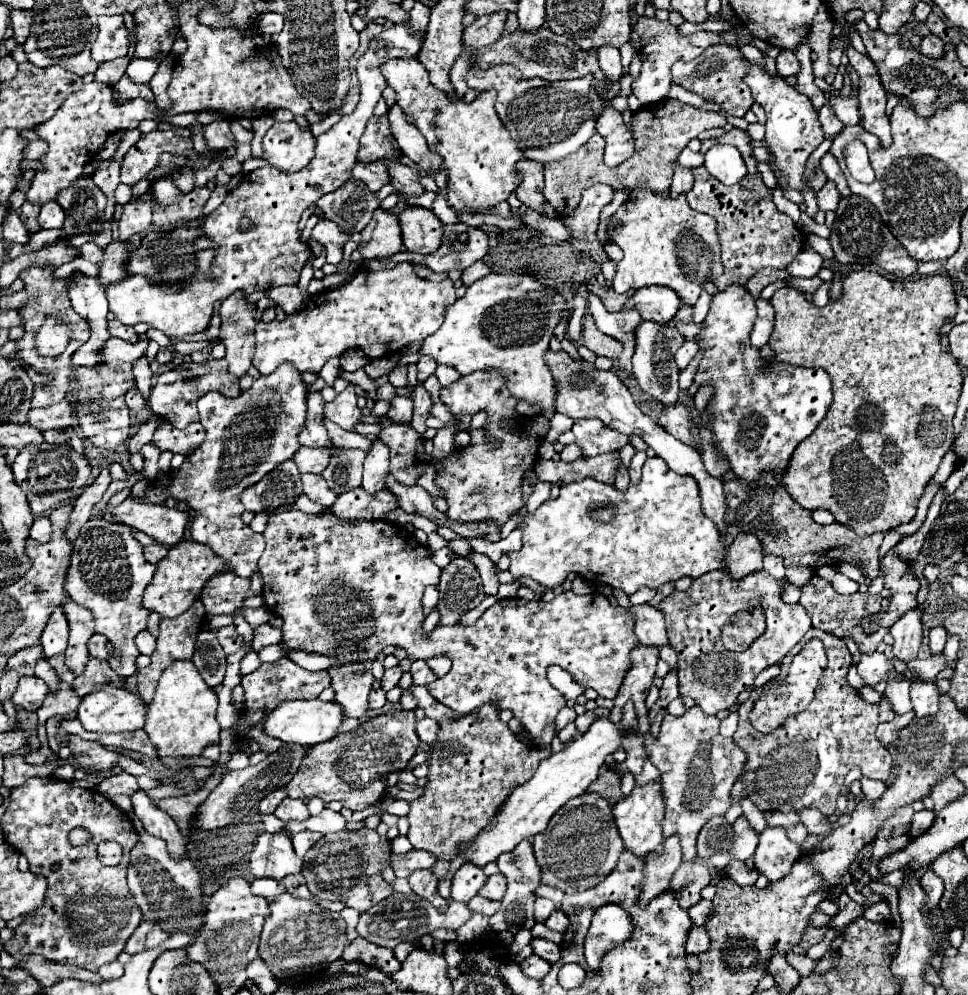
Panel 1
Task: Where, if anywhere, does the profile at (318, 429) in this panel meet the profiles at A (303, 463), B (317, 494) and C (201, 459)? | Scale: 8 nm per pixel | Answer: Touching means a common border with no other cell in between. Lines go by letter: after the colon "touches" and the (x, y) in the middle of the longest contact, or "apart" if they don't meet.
A: touches (313, 446)
B: apart
C: touches (304, 418)

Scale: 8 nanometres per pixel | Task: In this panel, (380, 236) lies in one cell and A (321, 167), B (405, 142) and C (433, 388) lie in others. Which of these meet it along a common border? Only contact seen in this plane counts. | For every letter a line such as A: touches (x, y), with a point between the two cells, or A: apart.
A: apart
B: apart
C: apart

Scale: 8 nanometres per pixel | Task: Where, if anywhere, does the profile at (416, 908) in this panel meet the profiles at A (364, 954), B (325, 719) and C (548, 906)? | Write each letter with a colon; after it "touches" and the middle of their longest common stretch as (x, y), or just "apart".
A: touches (375, 943)
B: apart
C: apart

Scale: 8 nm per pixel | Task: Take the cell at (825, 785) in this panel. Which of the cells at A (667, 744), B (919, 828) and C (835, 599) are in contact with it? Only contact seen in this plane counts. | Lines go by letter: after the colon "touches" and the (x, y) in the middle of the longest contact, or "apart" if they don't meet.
A: touches (744, 751)
B: apart
C: touches (832, 634)

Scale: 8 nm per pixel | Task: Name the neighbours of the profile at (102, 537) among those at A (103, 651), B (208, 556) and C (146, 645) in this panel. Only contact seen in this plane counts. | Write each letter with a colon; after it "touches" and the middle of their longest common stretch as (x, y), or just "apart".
A: touches (110, 641)
B: touches (145, 589)
C: touches (135, 643)

